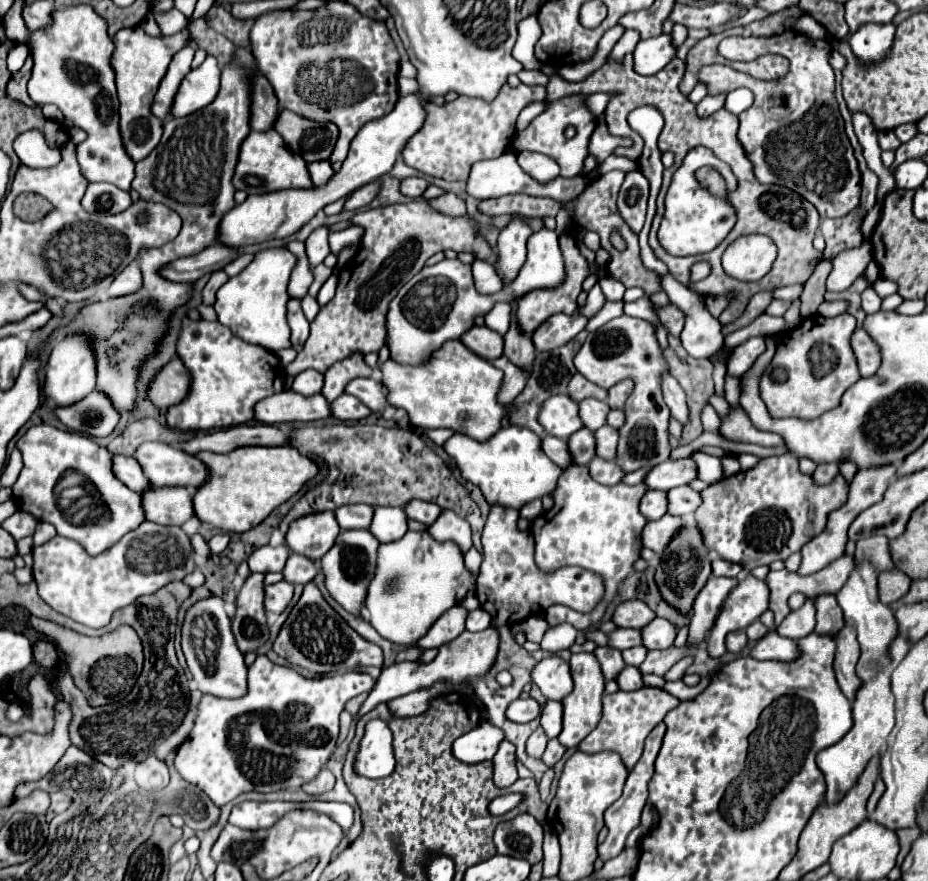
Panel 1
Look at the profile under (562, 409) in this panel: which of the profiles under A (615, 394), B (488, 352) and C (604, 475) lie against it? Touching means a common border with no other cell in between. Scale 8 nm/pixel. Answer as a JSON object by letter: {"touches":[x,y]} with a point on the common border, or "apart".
{"A":"apart","B":"apart","C":"apart"}

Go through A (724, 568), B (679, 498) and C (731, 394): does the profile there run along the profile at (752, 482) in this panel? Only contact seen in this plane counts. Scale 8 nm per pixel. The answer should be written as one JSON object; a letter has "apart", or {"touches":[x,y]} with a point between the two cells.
{"A":{"touches":[732,562]},"B":{"touches":[699,505]},"C":"apart"}

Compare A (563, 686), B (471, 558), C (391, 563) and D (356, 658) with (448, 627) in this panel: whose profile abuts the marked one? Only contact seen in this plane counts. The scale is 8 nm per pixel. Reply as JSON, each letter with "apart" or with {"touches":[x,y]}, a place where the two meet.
{"A":"apart","B":"apart","C":{"touches":[435,621]},"D":"apart"}

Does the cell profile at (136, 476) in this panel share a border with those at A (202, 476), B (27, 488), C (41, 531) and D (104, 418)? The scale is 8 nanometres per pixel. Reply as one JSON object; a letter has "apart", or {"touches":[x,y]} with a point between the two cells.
{"A":{"touches":[142,470]},"B":{"touches":[120,479]},"C":"apart","D":"apart"}

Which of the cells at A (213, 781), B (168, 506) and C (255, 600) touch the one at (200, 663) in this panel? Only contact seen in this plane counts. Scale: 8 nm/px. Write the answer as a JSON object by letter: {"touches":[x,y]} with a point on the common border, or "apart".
{"A":{"touches":[235,697]},"B":"apart","C":{"touches":[235,639]}}

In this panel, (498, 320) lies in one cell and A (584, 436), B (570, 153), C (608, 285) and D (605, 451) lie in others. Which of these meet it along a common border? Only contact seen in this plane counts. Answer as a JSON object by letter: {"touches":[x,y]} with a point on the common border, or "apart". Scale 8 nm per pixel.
{"A":"apart","B":"apart","C":"apart","D":"apart"}

